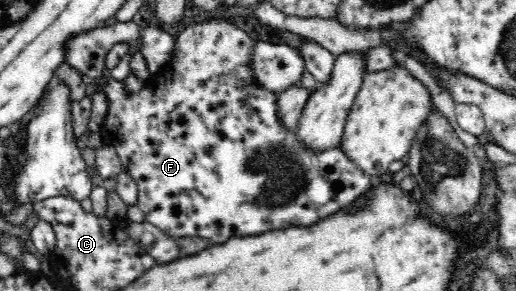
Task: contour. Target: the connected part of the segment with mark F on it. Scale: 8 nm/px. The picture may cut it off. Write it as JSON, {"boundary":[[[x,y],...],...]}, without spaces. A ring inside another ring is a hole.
{"boundary":[[[236,16],[222,18],[210,18],[195,22],[192,26],[187,26],[175,36],[176,39],[176,58],[170,66],[170,72],[166,74],[166,98],[162,94],[156,94],[156,90],[139,89],[136,92],[126,91],[124,81],[117,81],[107,76],[104,90],[109,100],[108,112],[104,125],[100,130],[103,146],[114,148],[119,157],[124,170],[130,173],[138,187],[137,205],[145,214],[145,220],[169,234],[171,237],[190,237],[199,236],[210,241],[210,244],[226,242],[232,236],[252,236],[258,232],[268,232],[274,228],[290,228],[290,226],[302,226],[314,224],[327,216],[337,213],[344,209],[348,204],[354,202],[362,194],[368,192],[371,184],[374,184],[374,176],[366,175],[346,156],[346,153],[339,147],[332,147],[326,151],[312,151],[310,148],[302,147],[294,129],[286,128],[281,120],[278,120],[276,94],[266,88],[254,83],[251,75],[252,44],[254,40],[246,35],[238,23],[235,22]]]}

